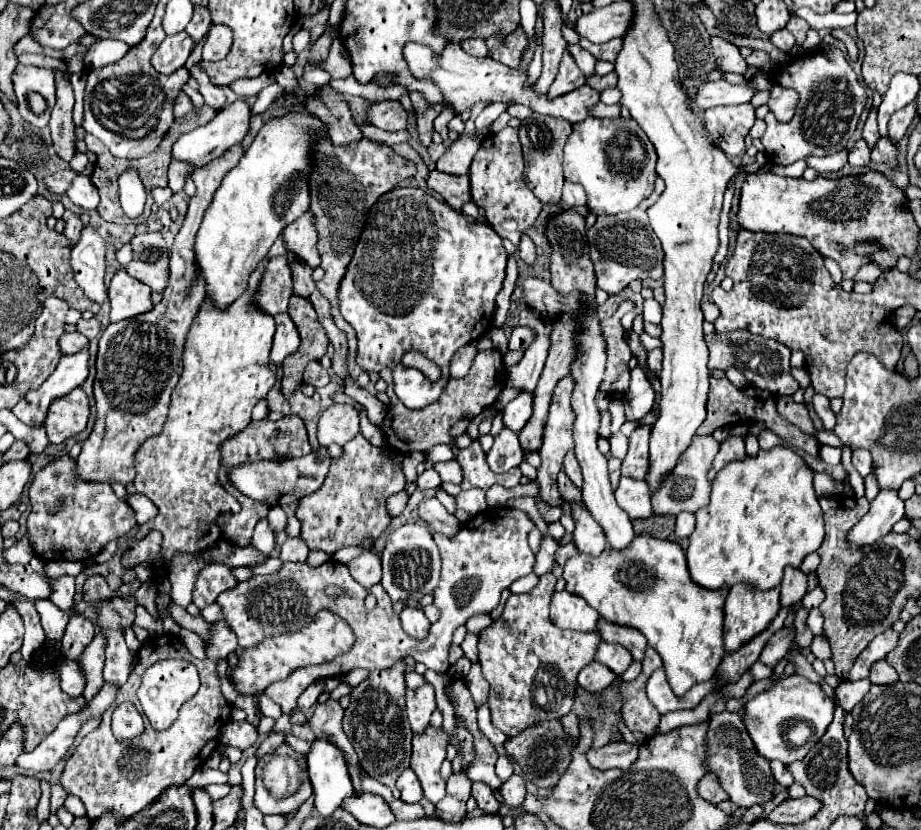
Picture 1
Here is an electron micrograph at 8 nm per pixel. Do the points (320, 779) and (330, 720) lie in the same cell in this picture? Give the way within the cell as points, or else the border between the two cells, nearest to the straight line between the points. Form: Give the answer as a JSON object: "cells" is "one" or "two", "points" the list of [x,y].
{"cells":"two","points":[[316,738],[329,740],[332,744],[335,744],[342,751],[342,754],[344,754],[344,758],[350,773],[350,778],[354,787],[354,792]]}

